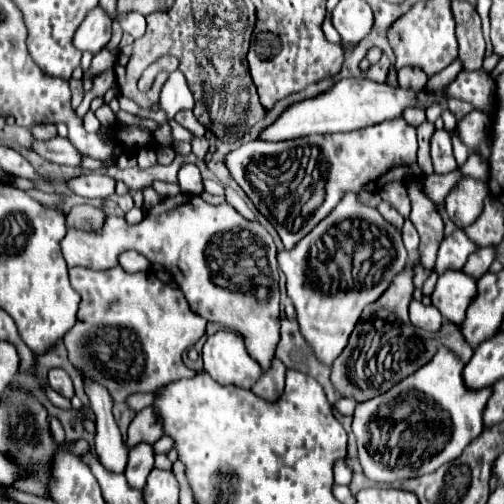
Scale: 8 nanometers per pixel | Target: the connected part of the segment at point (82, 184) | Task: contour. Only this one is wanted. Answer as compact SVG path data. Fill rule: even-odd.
M82 175L70 181L70 189L86 199L104 199L114 195L116 191L116 179L106 177L106 175Z

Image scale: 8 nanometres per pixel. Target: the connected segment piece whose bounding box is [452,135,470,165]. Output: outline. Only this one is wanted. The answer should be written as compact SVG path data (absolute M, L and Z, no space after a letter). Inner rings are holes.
M452 135L452 145L454 145L454 157L456 157L458 165L462 165L466 161L466 157L470 155L468 147L458 139L458 135Z

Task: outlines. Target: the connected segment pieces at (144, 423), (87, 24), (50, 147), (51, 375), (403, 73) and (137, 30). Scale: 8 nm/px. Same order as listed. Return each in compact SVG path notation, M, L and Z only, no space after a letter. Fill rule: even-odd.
M146 407L136 413L134 421L128 429L128 447L134 447L136 443L156 443L164 435L162 431L162 419L158 419L158 413L154 407Z
M94 7L82 21L80 29L76 31L74 45L80 51L98 53L102 47L108 45L110 37L112 37L112 19L106 15L106 11L102 11L102 7Z
M52 137L48 141L32 141L30 147L34 153L38 153L40 157L58 163L58 165L80 165L80 151L64 137Z
M60 367L50 369L50 371L48 371L48 383L50 383L50 387L52 387L56 393L60 393L62 397L66 397L66 399L72 399L72 397L74 397L72 379L70 379L70 375L68 375L64 369L60 369Z
M400 67L400 69L396 69L396 73L398 73L398 85L400 87L418 89L418 87L428 83L428 77L420 67Z
M128 13L122 17L122 29L128 31L132 37L142 37L146 31L146 19L140 13Z

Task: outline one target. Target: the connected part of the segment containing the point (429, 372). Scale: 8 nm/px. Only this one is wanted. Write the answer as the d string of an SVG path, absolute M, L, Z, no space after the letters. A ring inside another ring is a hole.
M440 347L434 359L410 375L410 379L402 379L402 383L386 391L386 395L378 395L378 399L358 403L352 431L366 477L400 485L406 479L434 473L450 459L462 455L470 439L482 433L482 407L486 407L486 399L490 399L490 387L468 389L462 371L464 363L458 355ZM384 409L390 409L390 415L382 417Z

